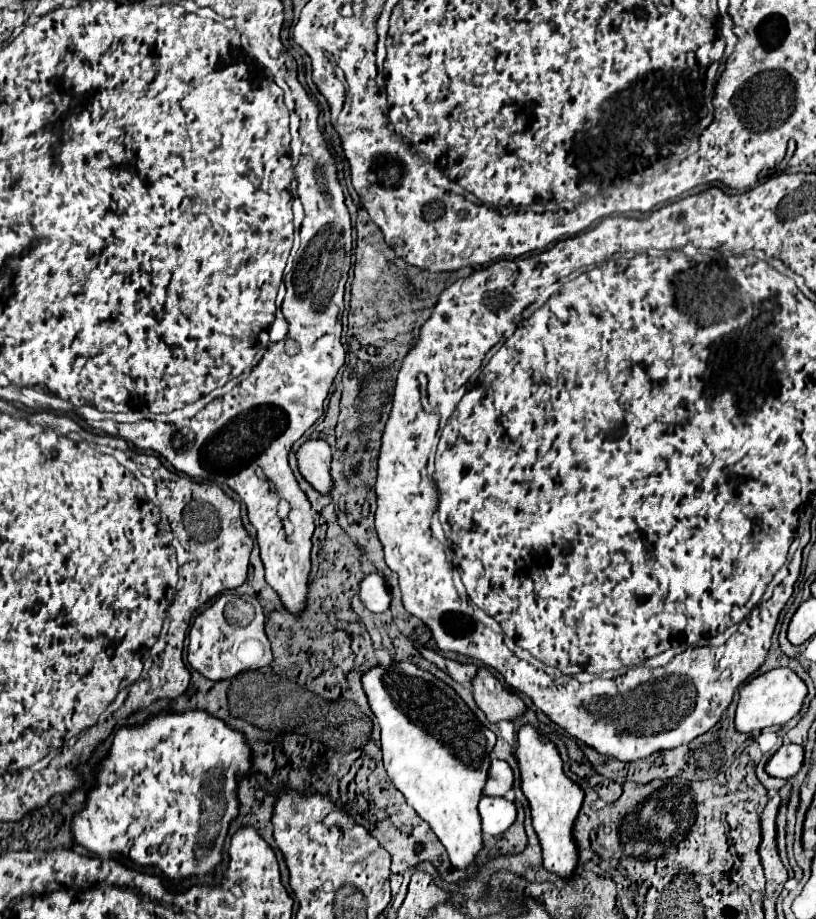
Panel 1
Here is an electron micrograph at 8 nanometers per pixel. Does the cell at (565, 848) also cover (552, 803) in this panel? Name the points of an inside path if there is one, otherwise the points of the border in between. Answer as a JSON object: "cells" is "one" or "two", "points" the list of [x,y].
{"cells":"one","points":[[556,826]]}

